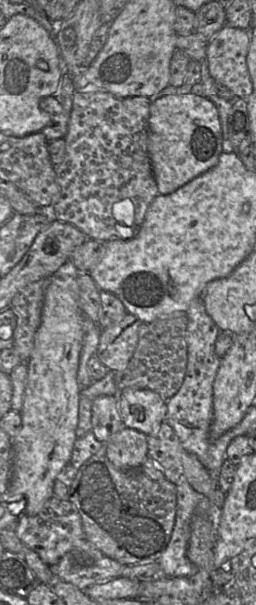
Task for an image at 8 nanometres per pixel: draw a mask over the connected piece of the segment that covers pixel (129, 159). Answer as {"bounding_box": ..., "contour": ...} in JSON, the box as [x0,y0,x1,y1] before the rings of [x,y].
{"bounding_box":[50,91,159,242],"contour":[[[75,91],[70,115],[68,132],[65,136],[65,156],[63,162],[55,167],[59,194],[50,209],[53,219],[69,223],[82,231],[88,239],[101,242],[110,240],[130,240],[134,238],[138,227],[144,222],[147,210],[159,191],[154,178],[147,152],[148,122],[150,116],[150,100],[147,97],[119,98],[106,91]]]}

